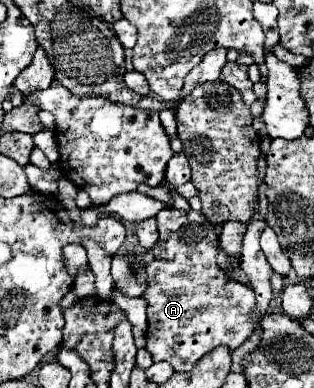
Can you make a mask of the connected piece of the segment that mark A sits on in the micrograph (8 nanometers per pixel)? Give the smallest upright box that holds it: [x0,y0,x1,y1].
[141,208,259,372]

